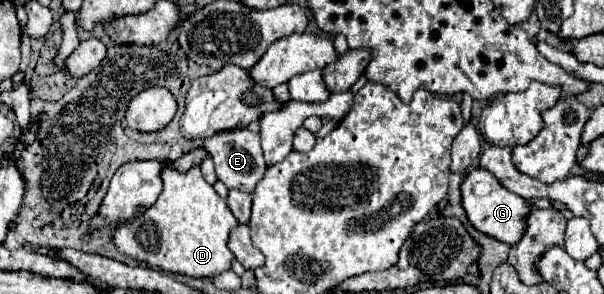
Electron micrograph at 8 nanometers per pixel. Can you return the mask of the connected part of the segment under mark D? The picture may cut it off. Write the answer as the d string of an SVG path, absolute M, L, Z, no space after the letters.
M173 166L161 170L163 192L157 202L133 222L121 222L113 234L113 242L119 252L157 266L167 272L179 272L195 278L211 278L231 268L235 256L227 250L229 230L237 226L237 218L231 214L225 200L203 180L199 166L179 172Z

